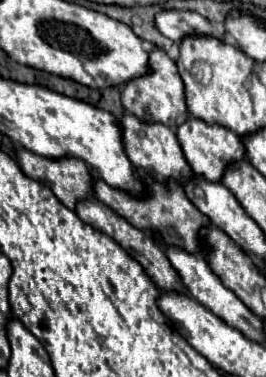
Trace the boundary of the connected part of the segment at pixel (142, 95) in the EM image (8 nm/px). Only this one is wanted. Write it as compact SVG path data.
M153 46L153 50L149 52L149 62L147 62L147 72L131 78L129 82L123 84L121 88L121 102L123 108L135 116L139 116L141 120L147 122L161 122L169 128L177 128L177 122L181 122L181 118L185 118L187 106L185 106L185 94L183 94L183 86L181 86L181 76L177 74L177 66L175 62L165 54L163 48Z

